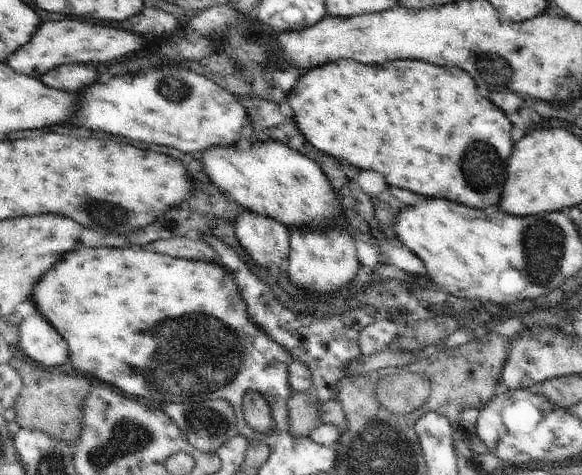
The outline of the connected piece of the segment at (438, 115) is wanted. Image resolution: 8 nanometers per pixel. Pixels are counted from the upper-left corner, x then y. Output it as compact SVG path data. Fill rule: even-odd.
M339 59L339 62L335 61L322 67L312 68L301 75L288 96L288 103L294 112L294 122L311 145L324 153L331 154L333 158L343 158L343 160L351 162L353 166L357 166L361 170L371 168L371 170L379 172L391 186L407 188L407 190L426 198L447 199L478 209L495 208L501 198L509 157L514 147L512 141L514 126L511 125L511 117L507 116L498 106L495 106L491 100L483 98L477 92L473 78L458 66L439 68L435 64L419 62L419 60L395 60L395 62L385 62L385 64L379 64L379 66L365 66L365 64L359 64L359 62L353 62L353 60Z

